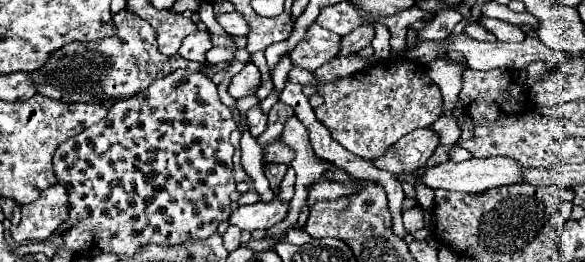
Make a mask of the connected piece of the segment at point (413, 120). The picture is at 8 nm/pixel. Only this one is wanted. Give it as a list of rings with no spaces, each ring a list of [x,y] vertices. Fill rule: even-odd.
[[[408,57],[378,61],[366,71],[342,77],[336,83],[321,83],[314,73],[300,67],[290,70],[288,80],[300,85],[316,84],[318,93],[324,97],[324,105],[314,109],[316,119],[328,127],[334,141],[362,159],[376,159],[378,155],[384,155],[388,145],[396,143],[396,139],[418,127],[430,127],[440,115],[444,115],[438,85],[426,75],[420,63]]]

